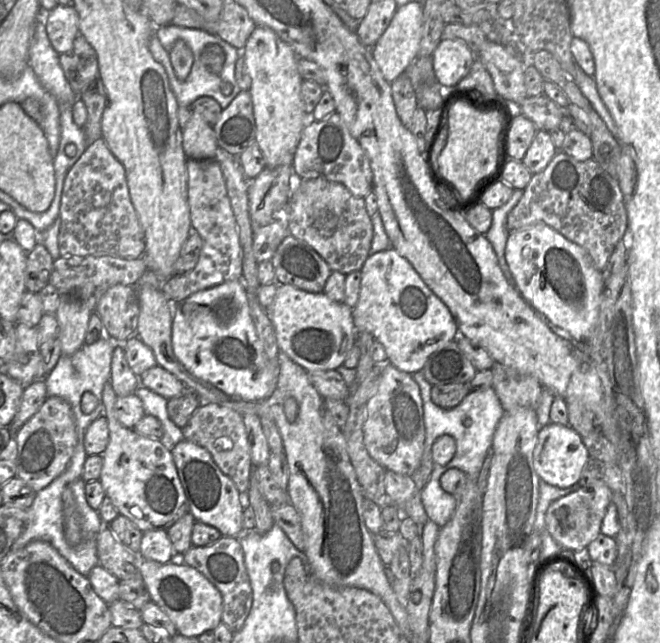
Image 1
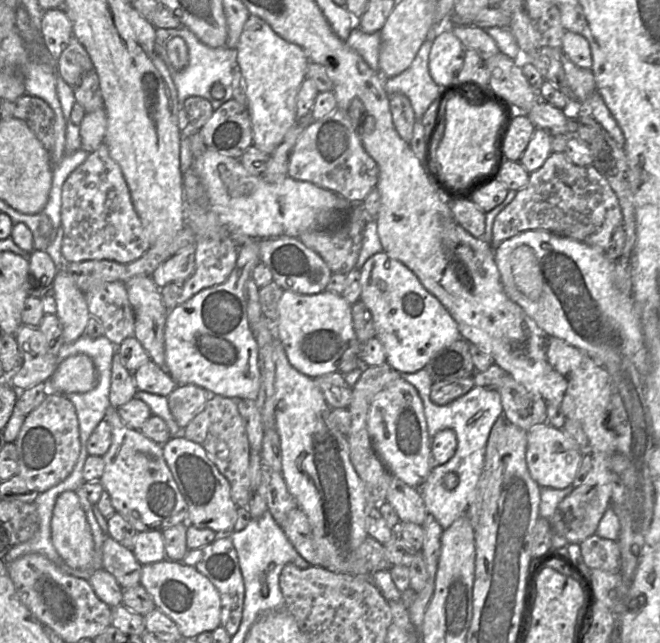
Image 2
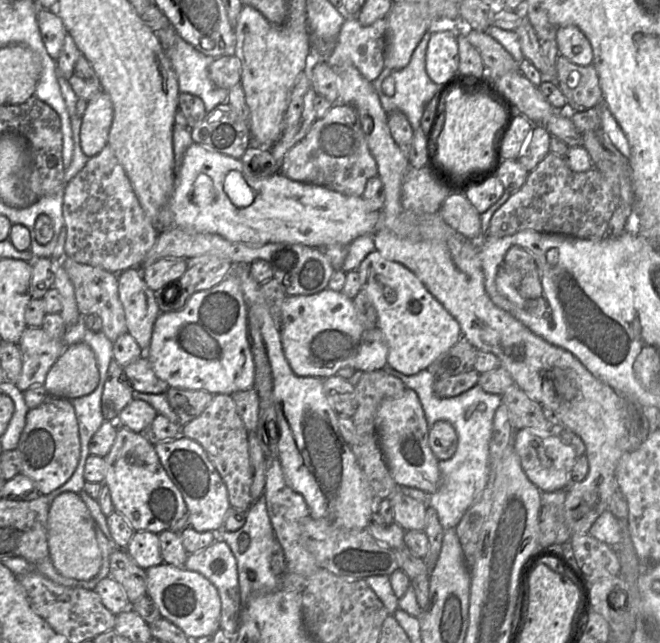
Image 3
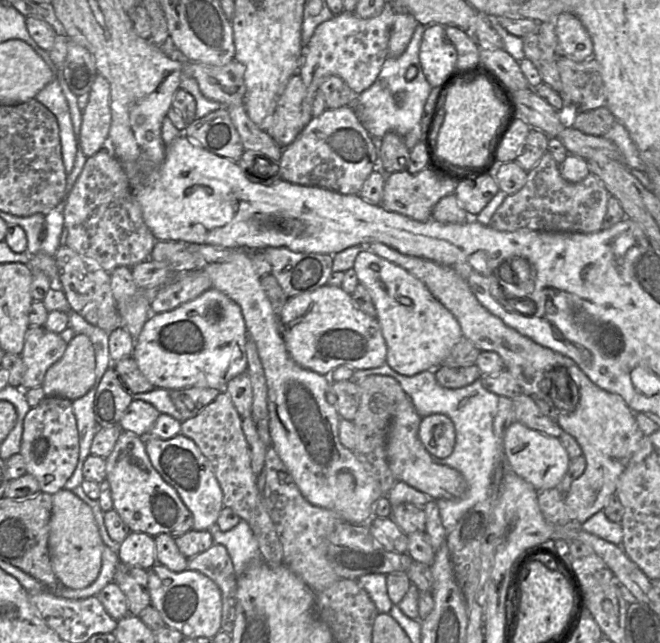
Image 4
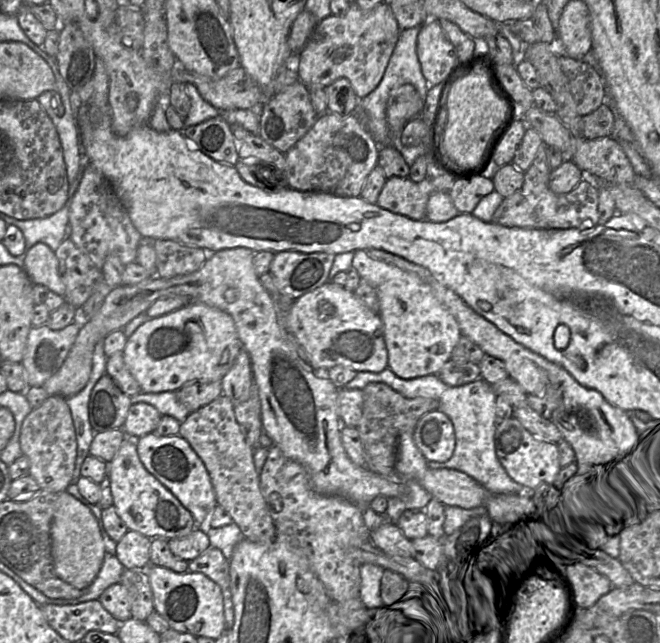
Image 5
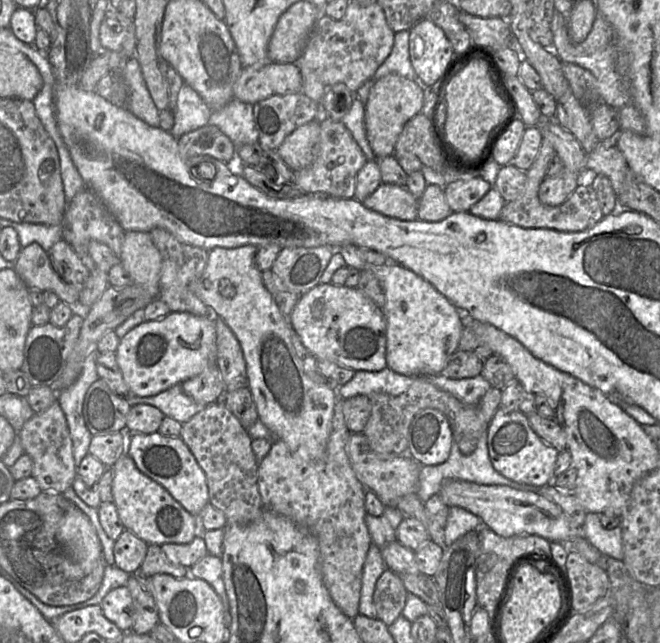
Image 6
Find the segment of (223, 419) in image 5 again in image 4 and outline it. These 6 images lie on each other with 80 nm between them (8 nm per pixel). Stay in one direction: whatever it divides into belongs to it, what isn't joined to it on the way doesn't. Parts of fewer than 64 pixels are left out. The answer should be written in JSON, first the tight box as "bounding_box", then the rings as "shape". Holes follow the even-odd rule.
{"bounding_box":[181,392,283,566],"shape":[[[228,392],[219,395],[195,417],[181,423],[181,434],[192,439],[210,462],[223,492],[224,507],[232,509],[246,521],[256,537],[262,559],[271,566],[283,564],[283,547],[276,528],[267,512],[265,499],[259,492],[257,476],[253,473],[250,453],[242,430],[242,418]]]}

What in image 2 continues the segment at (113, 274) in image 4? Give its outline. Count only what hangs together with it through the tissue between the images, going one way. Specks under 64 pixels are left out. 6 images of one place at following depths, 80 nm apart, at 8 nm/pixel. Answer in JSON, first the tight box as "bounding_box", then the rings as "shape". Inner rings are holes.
{"bounding_box":[124,276,167,369],"shape":[[[135,276],[124,283],[135,315],[134,337],[155,364],[165,369],[164,331],[167,309],[160,288],[149,276]]]}

